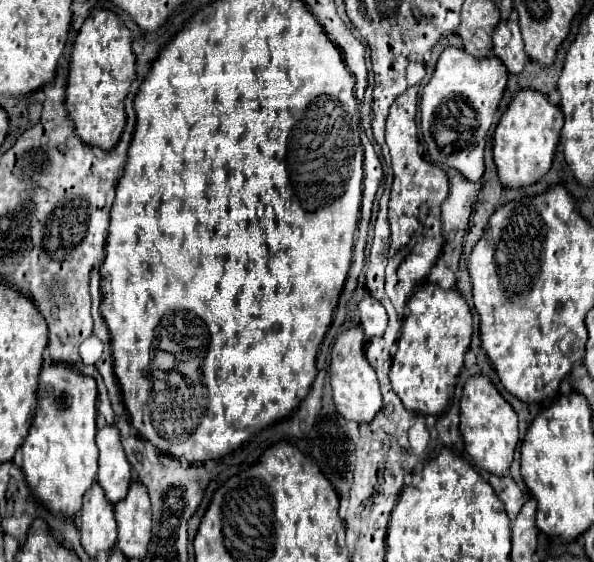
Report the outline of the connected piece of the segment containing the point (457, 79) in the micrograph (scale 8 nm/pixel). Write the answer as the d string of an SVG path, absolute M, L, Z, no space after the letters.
M448 47L442 51L420 101L422 135L430 157L438 165L460 171L468 181L478 181L482 177L486 133L502 99L506 81L508 71L496 61L496 57L478 59L458 47Z

